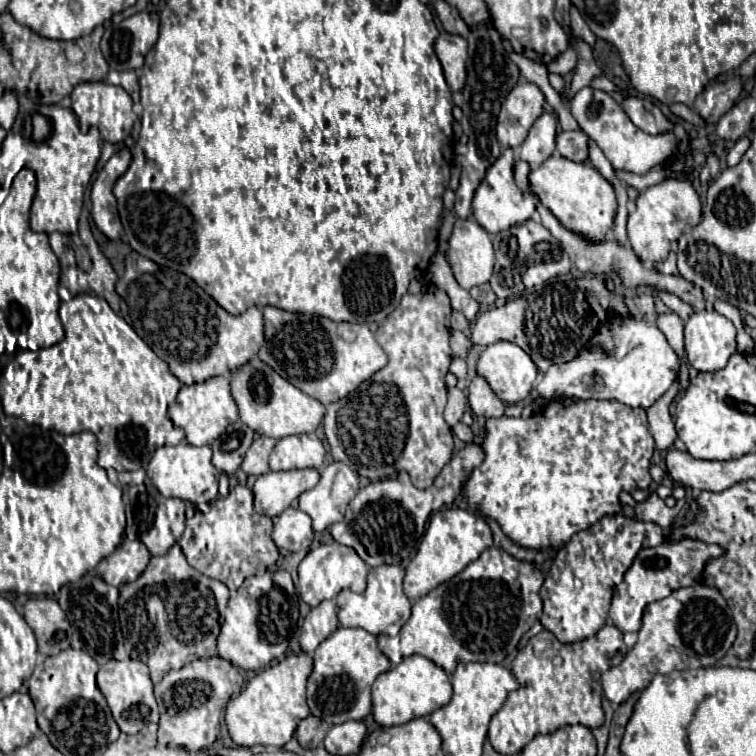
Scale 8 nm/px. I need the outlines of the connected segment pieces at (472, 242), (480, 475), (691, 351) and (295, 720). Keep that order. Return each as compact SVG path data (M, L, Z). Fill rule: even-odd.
M456 217L448 249L448 263L456 281L464 289L488 283L494 267L494 249L486 229L482 229L472 217Z
M552 401L528 419L492 417L484 425L484 461L464 483L470 509L498 521L504 535L516 545L528 549L564 547L574 533L588 529L604 515L616 515L622 509L620 493L650 489L650 459L654 439L648 431L646 409L628 407L620 401Z
M716 311L694 313L684 325L684 347L696 371L720 371L736 351L736 327Z
M308 653L288 655L284 661L260 671L248 685L240 691L238 697L228 701L226 707L226 727L230 739L240 747L264 745L264 747L282 747L286 745L296 725L310 715L306 705L306 679L312 671L312 657Z

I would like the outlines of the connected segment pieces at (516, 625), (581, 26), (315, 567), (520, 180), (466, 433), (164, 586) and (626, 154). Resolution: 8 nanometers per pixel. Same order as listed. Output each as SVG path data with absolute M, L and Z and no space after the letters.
M486 549L476 561L472 561L464 571L460 571L450 581L438 585L426 597L420 597L412 605L412 615L406 625L400 629L396 637L378 635L380 651L398 665L404 657L422 655L442 667L448 675L454 673L458 663L478 661L478 663L502 663L508 653L512 653L520 641L520 637L534 625L538 615L542 613L542 599L538 595L542 587L542 573L526 561L518 561L510 557L504 549Z
M574 5L570 7L570 27L572 27L572 33L574 33L576 37L580 37L580 39L584 39L586 43L594 45L594 41L596 41L596 35L594 35L594 33L588 29L586 21L582 19L580 11L578 11Z
M332 543L332 545L320 545L318 549L312 549L298 567L297 592L299 598L308 605L318 605L324 599L334 599L342 589L352 589L356 593L362 593L366 589L366 575L368 565L354 553L354 549Z
M516 161L514 165L514 177L516 177L516 185L522 191L530 191L530 183L528 183L528 173L530 173L530 165L526 161Z
M460 421L458 425L454 425L454 427L452 427L452 431L454 431L454 435L456 435L460 441L464 441L464 443L470 443L470 441L474 439L472 429L470 429L468 425L464 425L462 421Z
M180 545L170 547L162 557L152 557L150 565L134 583L120 587L120 629L124 635L126 651L132 659L140 659L148 665L150 677L158 683L168 671L180 669L194 659L208 659L216 655L216 637L220 633L220 615L216 609L216 599L208 587L210 579L188 565Z
M592 87L580 89L570 99L570 111L578 121L580 129L598 143L598 147L604 151L606 159L616 171L624 169L630 173L644 175L656 165L668 165L668 161L672 161L676 155L676 137L672 131L658 133L658 135L644 133L626 117L622 107L606 91L598 91Z

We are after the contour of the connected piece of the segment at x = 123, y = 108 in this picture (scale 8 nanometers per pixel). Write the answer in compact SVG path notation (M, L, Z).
M105 81L85 82L74 87L72 91L72 111L78 117L80 129L86 131L88 127L98 127L102 133L102 139L108 143L120 143L124 137L130 135L134 121L138 119L132 111L132 97L116 85L110 85Z

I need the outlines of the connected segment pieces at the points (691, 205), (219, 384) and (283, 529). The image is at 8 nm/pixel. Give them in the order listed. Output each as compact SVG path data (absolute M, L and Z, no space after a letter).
M666 179L640 193L636 211L628 217L628 239L636 257L650 265L668 257L674 241L680 239L686 227L694 227L700 221L700 199L694 187L684 179Z
M212 377L204 383L196 385L182 385L176 400L168 408L168 416L173 424L186 433L186 441L194 447L210 445L218 439L228 425L238 421L238 407L230 393L230 379L228 377Z
M288 507L274 519L272 541L286 551L306 551L312 543L312 519L300 509Z

